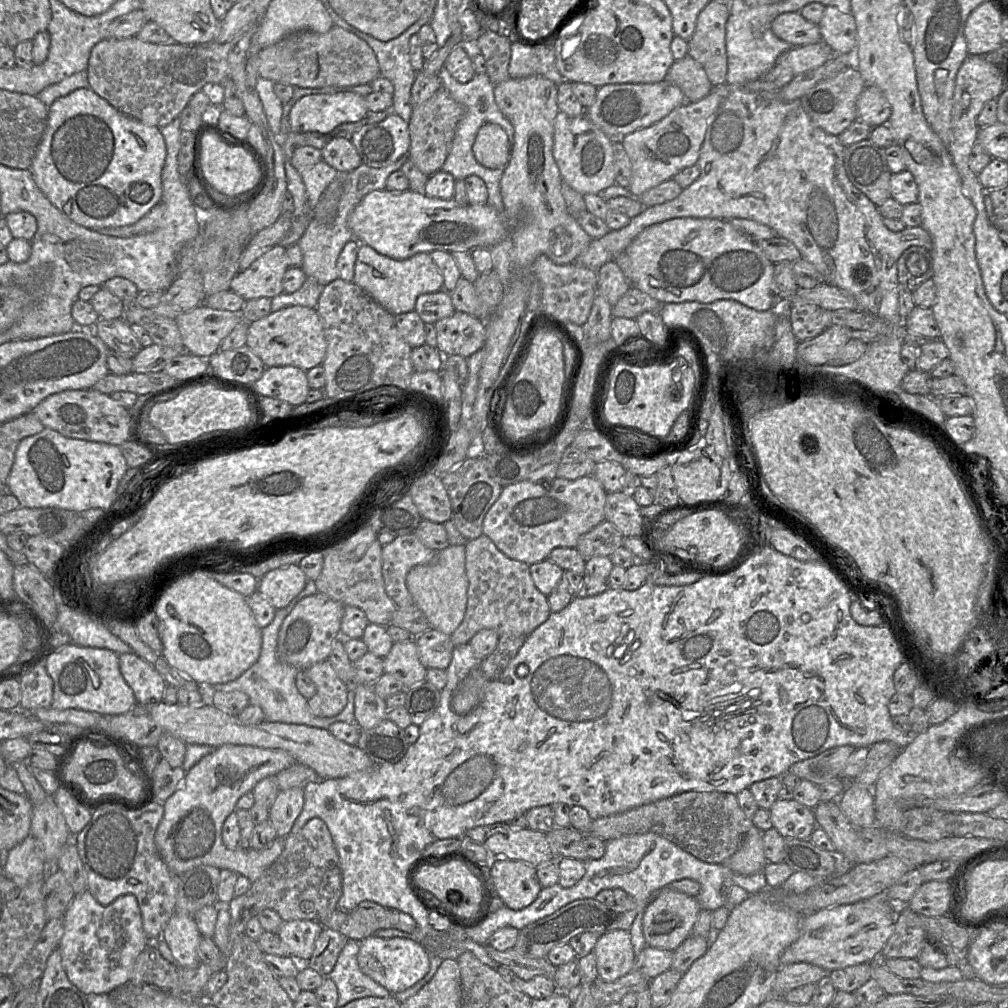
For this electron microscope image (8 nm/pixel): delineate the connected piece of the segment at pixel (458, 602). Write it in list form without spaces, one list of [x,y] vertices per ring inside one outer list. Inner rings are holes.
[[[449,545],[437,551],[430,563],[414,566],[407,574],[406,585],[414,605],[425,614],[431,628],[452,635],[464,619],[467,606],[465,546]]]

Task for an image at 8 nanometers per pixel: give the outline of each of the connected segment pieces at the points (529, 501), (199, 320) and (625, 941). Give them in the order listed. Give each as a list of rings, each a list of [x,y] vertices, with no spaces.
[[[584,476],[575,480],[556,477],[552,481],[520,481],[503,487],[502,492],[497,501],[491,506],[483,520],[483,534],[489,537],[496,547],[507,557],[525,562],[531,565],[536,562],[548,559],[550,552],[557,547],[576,548],[579,538],[594,527],[605,521],[605,504],[607,492],[601,483],[594,476]]]
[[[204,304],[175,319],[185,350],[205,359],[210,358],[219,350],[222,340],[241,320],[240,313],[212,309]]]
[[[616,929],[599,937],[593,953],[599,979],[614,982],[634,968],[635,953],[629,930]]]

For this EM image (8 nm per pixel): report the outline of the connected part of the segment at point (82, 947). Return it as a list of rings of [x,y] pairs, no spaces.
[[[86,889],[75,894],[63,916],[63,935],[58,949],[62,957],[62,967],[69,981],[86,996],[89,994],[108,994],[114,989],[128,984],[138,955],[152,943],[146,936],[137,898],[124,894],[109,905],[101,905]]]

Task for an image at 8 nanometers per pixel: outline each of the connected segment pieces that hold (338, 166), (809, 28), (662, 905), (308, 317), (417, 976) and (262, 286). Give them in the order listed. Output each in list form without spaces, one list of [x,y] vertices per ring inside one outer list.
[[[333,138],[321,149],[322,160],[339,172],[349,172],[362,164],[355,146],[346,138]]]
[[[786,12],[777,16],[772,24],[773,33],[794,46],[822,41],[818,24],[806,20],[799,12]]]
[[[670,887],[660,889],[644,910],[642,930],[646,944],[653,948],[674,951],[692,935],[700,911],[701,907],[695,897]]]
[[[289,306],[249,323],[246,346],[261,359],[265,367],[291,365],[308,371],[322,364],[327,341],[315,308]]]
[[[375,934],[360,941],[358,953],[360,970],[391,994],[402,992],[425,977],[430,969],[430,954],[424,947],[408,938],[380,938]]]
[[[275,245],[247,269],[239,271],[231,281],[230,290],[244,300],[274,298],[284,292],[283,277],[287,269],[286,248]]]

